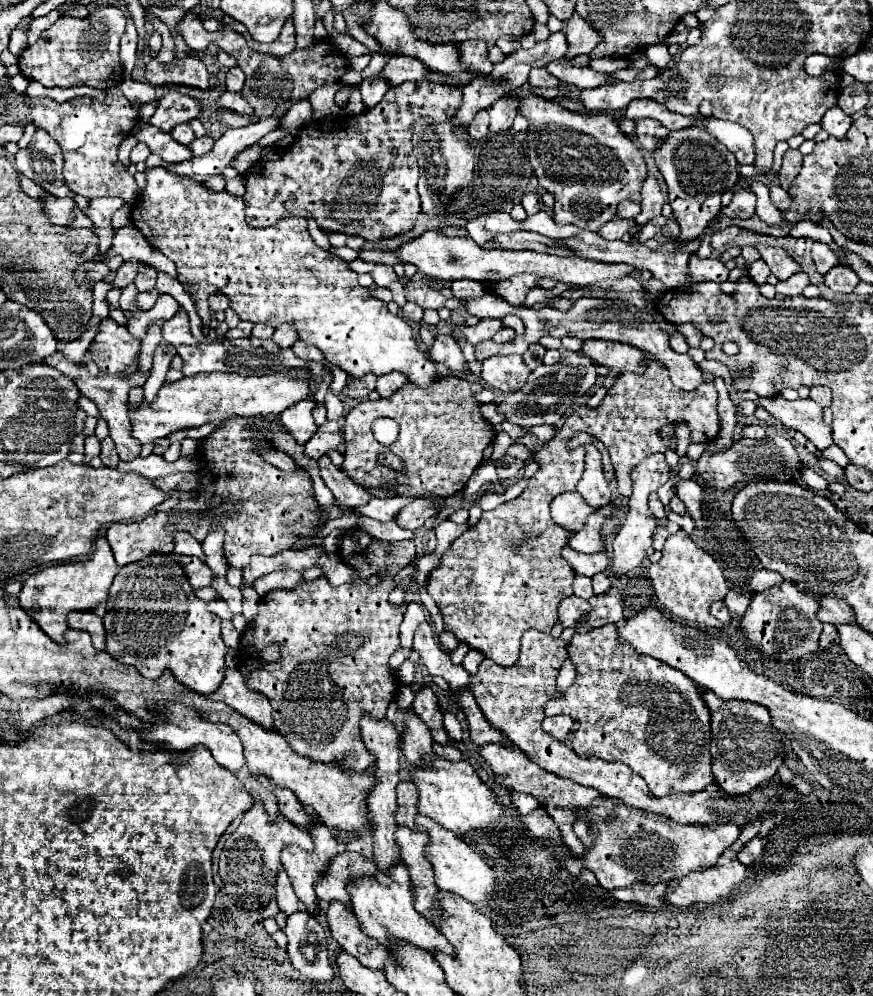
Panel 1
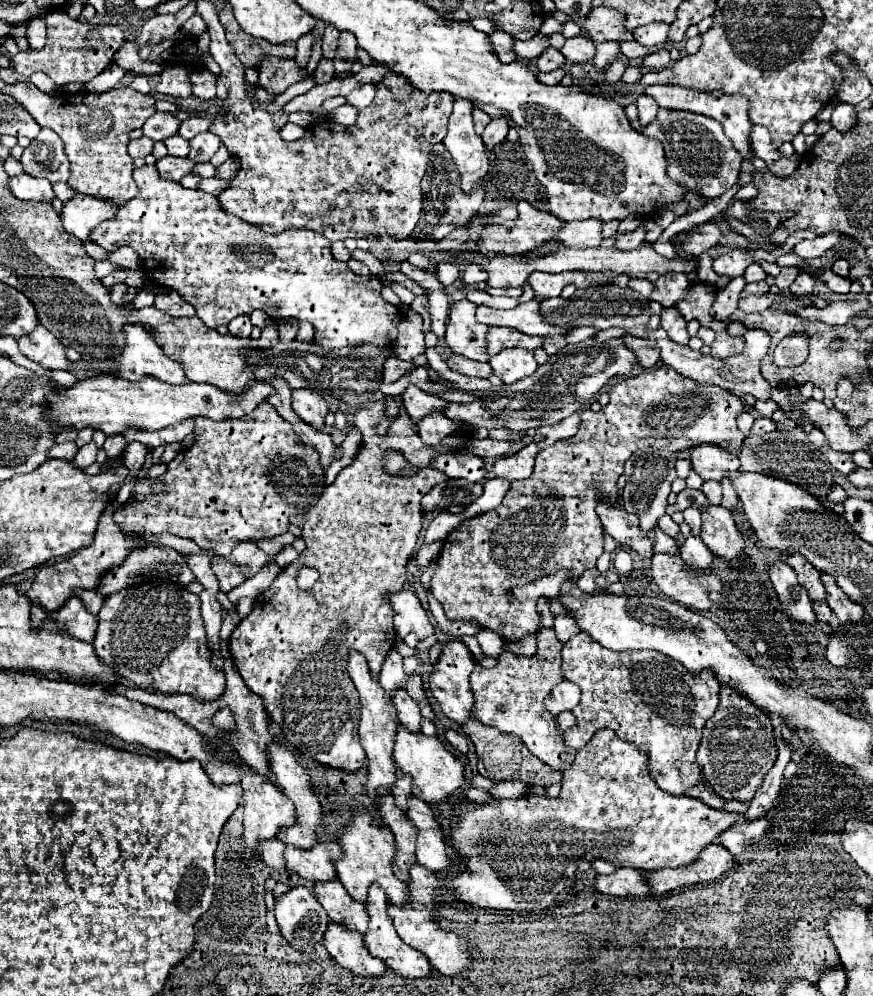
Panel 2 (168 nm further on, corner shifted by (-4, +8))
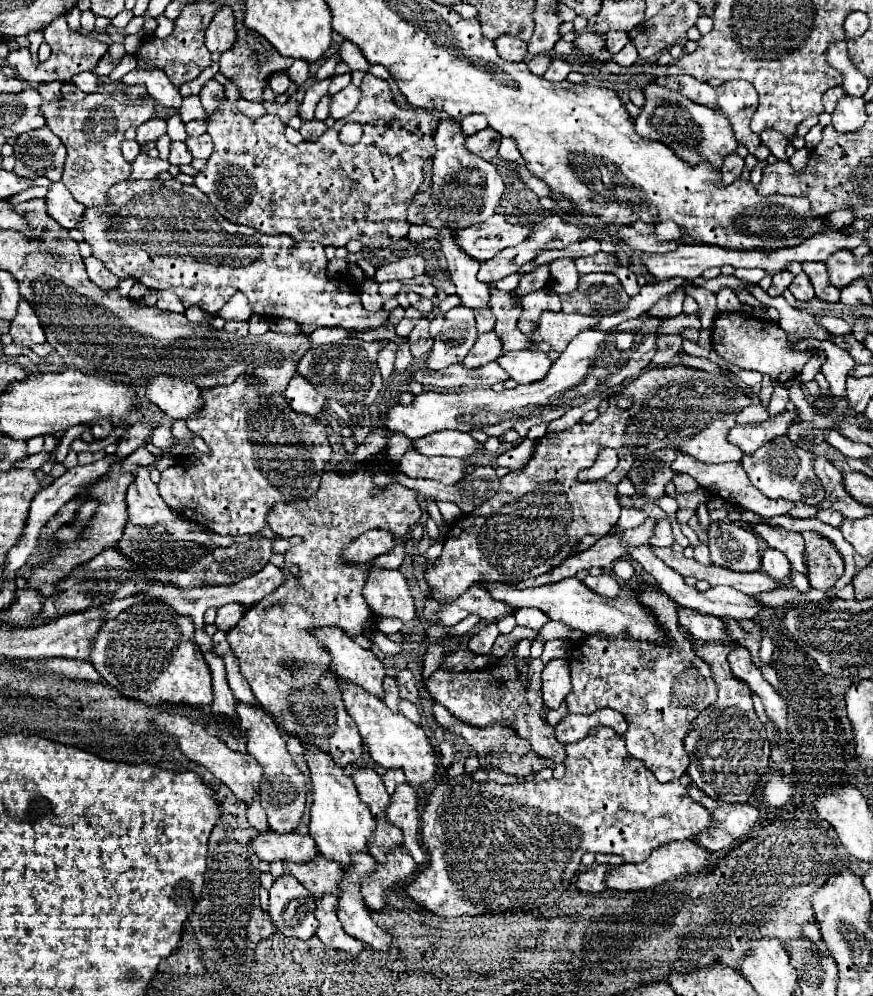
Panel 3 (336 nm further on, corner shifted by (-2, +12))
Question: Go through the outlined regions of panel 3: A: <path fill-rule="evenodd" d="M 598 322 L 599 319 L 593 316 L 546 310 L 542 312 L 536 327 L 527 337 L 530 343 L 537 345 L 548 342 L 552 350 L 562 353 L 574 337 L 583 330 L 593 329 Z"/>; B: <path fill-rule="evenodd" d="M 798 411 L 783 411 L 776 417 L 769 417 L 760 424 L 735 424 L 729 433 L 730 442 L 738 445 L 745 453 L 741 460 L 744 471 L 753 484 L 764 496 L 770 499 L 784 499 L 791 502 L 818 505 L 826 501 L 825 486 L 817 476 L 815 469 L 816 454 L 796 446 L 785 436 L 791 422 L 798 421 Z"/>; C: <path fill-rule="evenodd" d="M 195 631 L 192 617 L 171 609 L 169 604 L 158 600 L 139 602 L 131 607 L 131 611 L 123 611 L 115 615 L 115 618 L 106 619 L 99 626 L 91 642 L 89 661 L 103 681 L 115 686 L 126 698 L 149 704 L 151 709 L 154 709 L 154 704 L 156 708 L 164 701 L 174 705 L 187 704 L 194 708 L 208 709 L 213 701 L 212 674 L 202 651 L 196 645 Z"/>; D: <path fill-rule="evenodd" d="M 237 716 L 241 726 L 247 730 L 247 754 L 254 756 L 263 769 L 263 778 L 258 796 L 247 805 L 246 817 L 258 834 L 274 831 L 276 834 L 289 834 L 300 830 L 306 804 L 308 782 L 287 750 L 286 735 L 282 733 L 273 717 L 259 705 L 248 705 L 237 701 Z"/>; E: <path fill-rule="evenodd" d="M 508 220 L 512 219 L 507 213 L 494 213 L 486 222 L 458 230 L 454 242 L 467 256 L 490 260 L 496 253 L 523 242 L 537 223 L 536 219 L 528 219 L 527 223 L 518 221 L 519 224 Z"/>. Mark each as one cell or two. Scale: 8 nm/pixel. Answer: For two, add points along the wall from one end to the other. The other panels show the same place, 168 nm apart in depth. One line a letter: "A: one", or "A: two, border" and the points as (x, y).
A: one
B: two, border (784, 435), (773, 437), (751, 453), (745, 454)
C: one
D: two, border (258, 795), (261, 807), (266, 814), (267, 824), (271, 830)
E: one

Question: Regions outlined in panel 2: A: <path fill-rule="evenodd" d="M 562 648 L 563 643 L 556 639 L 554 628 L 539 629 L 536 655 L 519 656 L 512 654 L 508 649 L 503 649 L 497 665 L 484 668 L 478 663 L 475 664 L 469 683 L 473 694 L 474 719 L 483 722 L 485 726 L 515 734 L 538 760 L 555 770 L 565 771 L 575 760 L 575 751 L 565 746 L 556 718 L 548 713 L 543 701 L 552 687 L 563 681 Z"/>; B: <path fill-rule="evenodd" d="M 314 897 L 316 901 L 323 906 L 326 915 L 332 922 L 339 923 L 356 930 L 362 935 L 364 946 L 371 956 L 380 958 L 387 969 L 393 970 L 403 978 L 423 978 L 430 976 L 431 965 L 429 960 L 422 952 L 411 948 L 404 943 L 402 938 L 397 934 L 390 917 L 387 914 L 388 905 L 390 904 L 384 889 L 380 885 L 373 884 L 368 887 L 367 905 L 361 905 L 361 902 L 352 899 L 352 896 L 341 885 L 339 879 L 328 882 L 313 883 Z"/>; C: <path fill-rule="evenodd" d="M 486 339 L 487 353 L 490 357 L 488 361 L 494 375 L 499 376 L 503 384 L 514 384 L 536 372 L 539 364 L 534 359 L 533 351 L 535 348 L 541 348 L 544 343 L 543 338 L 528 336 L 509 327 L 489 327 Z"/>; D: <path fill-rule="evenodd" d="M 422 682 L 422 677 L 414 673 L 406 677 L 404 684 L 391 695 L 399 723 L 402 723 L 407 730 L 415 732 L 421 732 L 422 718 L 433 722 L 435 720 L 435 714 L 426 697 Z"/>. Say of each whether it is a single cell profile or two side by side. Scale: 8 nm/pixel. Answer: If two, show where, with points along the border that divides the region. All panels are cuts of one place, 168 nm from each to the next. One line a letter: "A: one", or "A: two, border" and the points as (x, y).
A: one
B: two, border (365, 905), (367, 924), (364, 934)
C: two, border (532, 351), (521, 347), (507, 347), (501, 349), (490, 358)
D: two, border (402, 685), (405, 692), (417, 704), (423, 717)

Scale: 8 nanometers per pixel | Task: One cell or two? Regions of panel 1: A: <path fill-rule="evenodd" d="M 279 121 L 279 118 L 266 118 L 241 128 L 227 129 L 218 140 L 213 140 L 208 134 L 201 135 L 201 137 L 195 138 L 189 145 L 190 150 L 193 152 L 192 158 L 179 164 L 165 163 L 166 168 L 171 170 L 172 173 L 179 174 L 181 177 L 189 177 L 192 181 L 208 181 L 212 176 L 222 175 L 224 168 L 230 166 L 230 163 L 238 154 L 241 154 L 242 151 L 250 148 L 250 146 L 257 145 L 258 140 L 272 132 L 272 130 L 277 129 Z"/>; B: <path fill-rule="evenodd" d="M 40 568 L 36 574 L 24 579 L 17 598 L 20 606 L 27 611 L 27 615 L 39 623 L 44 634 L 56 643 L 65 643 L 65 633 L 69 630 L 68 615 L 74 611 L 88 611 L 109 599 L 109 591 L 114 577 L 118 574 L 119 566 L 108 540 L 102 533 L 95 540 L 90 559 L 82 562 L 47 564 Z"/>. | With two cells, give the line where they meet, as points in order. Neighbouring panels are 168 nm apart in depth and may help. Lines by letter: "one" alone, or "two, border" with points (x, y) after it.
A: two, border (215, 140), (210, 151), (204, 155), (193, 157)
B: one

